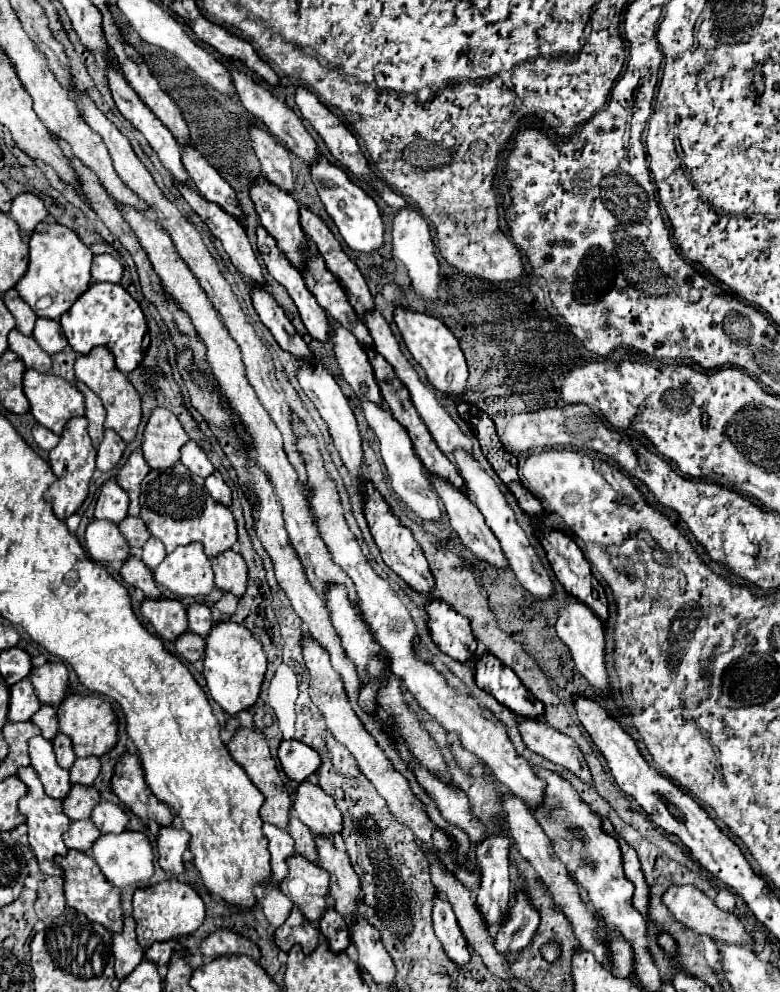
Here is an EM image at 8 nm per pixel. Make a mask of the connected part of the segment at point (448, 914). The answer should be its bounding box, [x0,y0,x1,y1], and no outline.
[433,898,471,964]

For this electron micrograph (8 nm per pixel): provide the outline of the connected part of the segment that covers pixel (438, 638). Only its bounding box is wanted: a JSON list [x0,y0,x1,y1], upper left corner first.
[425,596,477,662]

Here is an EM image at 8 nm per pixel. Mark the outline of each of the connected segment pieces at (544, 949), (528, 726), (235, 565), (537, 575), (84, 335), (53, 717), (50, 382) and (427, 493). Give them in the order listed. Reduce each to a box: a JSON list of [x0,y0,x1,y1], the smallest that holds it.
[[541,942,561,962],[519,718,593,784],[213,550,247,598],[453,450,553,600],[61,254,149,374],[31,704,59,740],[23,370,85,450],[361,402,441,520]]

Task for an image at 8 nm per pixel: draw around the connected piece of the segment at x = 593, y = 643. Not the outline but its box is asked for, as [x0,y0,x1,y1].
[555,600,609,694]

